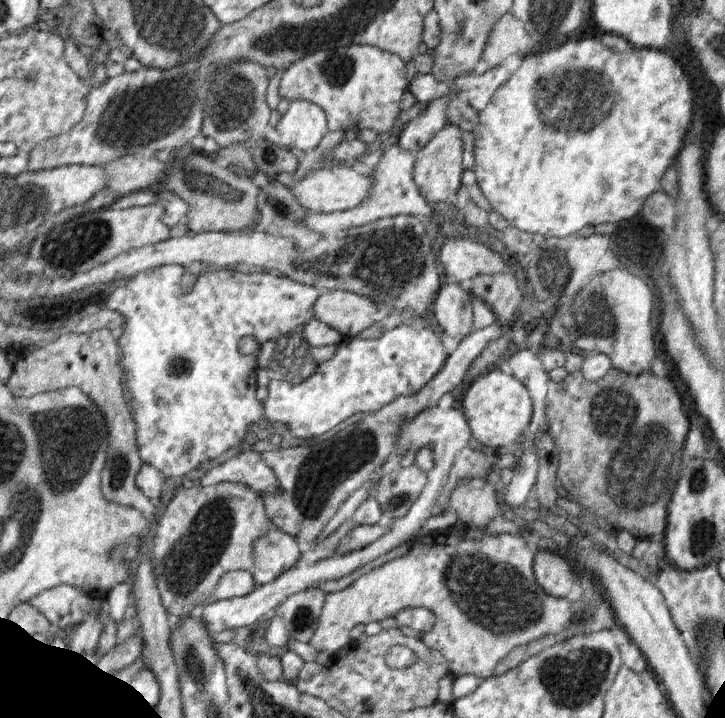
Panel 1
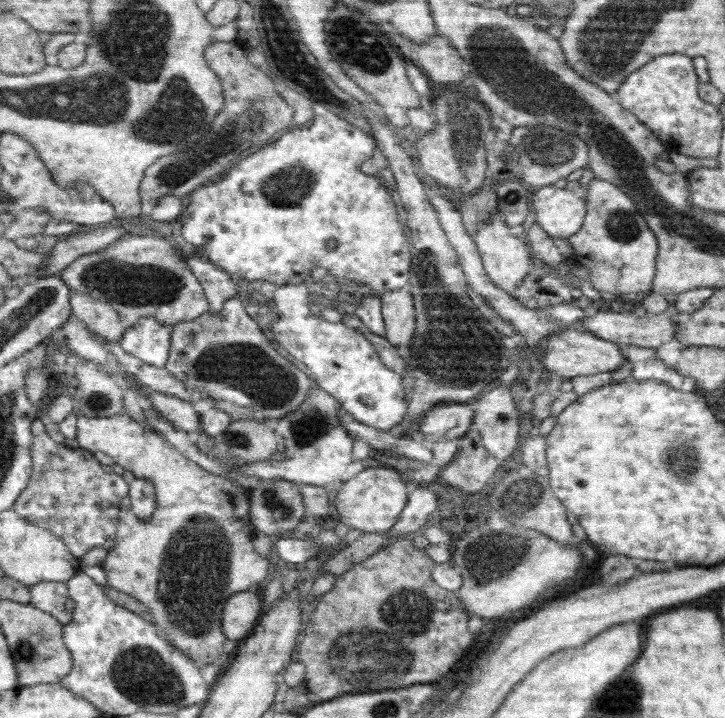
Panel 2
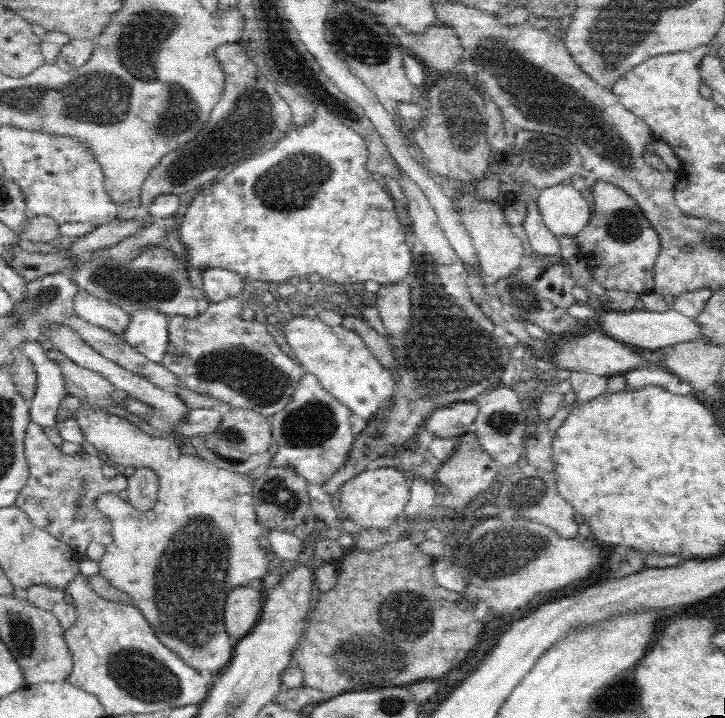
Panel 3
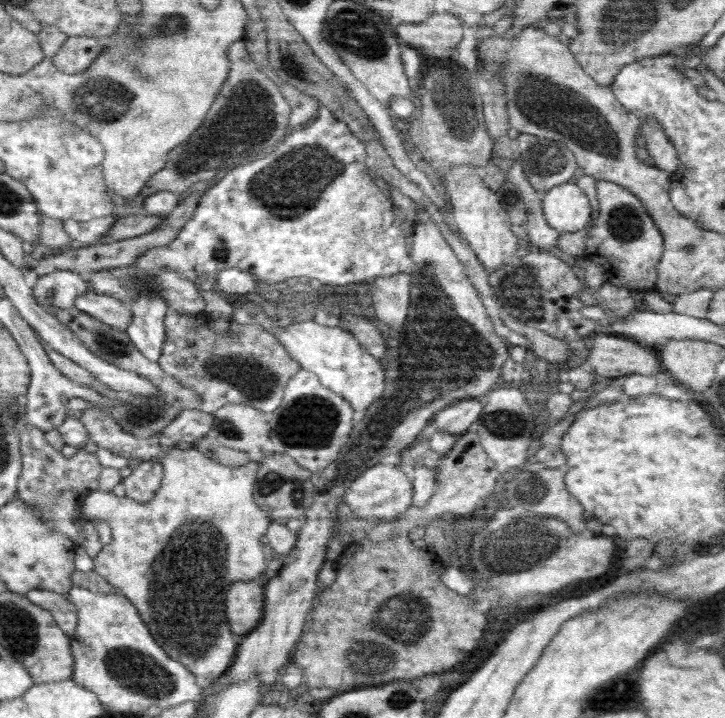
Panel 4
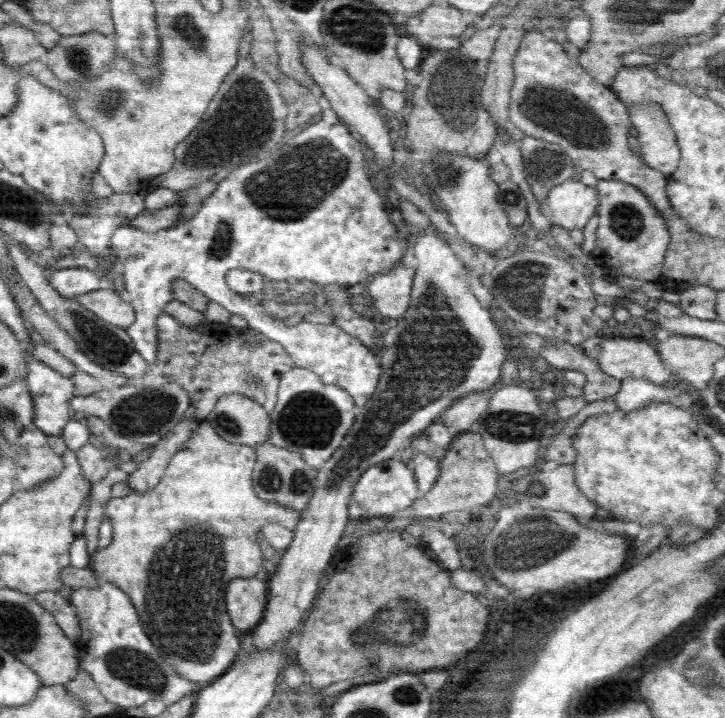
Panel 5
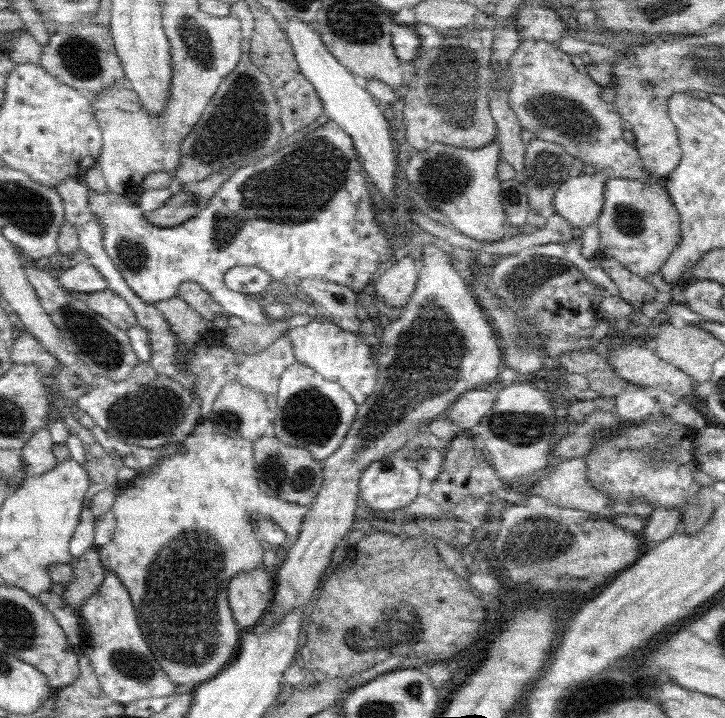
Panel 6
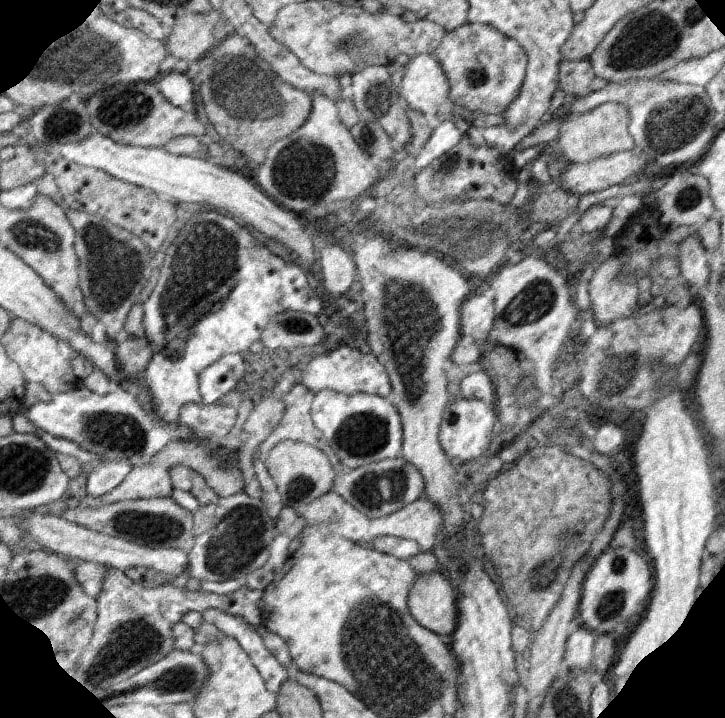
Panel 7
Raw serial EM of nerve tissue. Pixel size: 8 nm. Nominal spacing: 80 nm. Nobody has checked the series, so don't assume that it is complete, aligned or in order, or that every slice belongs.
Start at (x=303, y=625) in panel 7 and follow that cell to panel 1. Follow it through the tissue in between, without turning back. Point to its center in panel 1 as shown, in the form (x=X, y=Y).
(x=487, y=601)

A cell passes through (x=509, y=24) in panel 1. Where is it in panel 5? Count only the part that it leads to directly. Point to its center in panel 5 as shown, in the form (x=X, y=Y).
(x=693, y=359)

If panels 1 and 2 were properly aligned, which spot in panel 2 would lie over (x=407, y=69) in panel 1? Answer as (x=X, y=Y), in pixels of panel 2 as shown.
(x=647, y=289)

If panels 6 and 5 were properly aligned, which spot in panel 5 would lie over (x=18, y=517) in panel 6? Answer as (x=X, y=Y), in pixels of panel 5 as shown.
(x=18, y=517)

